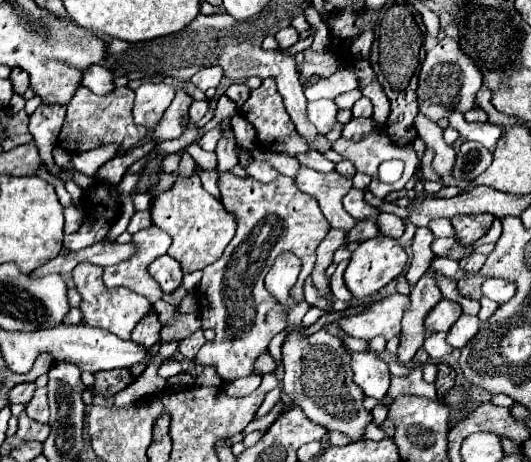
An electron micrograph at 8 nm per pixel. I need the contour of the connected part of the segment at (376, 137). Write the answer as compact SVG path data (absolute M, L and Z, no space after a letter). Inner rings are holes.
M374 130L374 132L370 132L368 136L364 136L362 140L346 140L346 138L340 136L340 138L332 144L332 150L336 150L342 158L352 160L358 172L364 172L364 174L368 174L368 176L372 178L368 190L370 190L374 196L378 196L378 198L384 198L384 196L386 196L388 192L392 192L392 190L402 190L402 188L406 186L406 182L412 178L412 174L416 172L416 168L420 166L420 158L418 158L418 154L414 152L414 148L412 148L412 146L396 146L384 130ZM394 158L404 162L402 178L400 178L398 182L394 182L394 184L382 184L382 182L378 180L378 166L380 166L382 162L394 160Z

